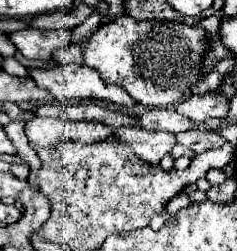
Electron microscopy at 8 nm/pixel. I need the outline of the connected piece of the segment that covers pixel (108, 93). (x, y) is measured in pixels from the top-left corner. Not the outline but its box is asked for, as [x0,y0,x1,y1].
[29,64,137,108]

